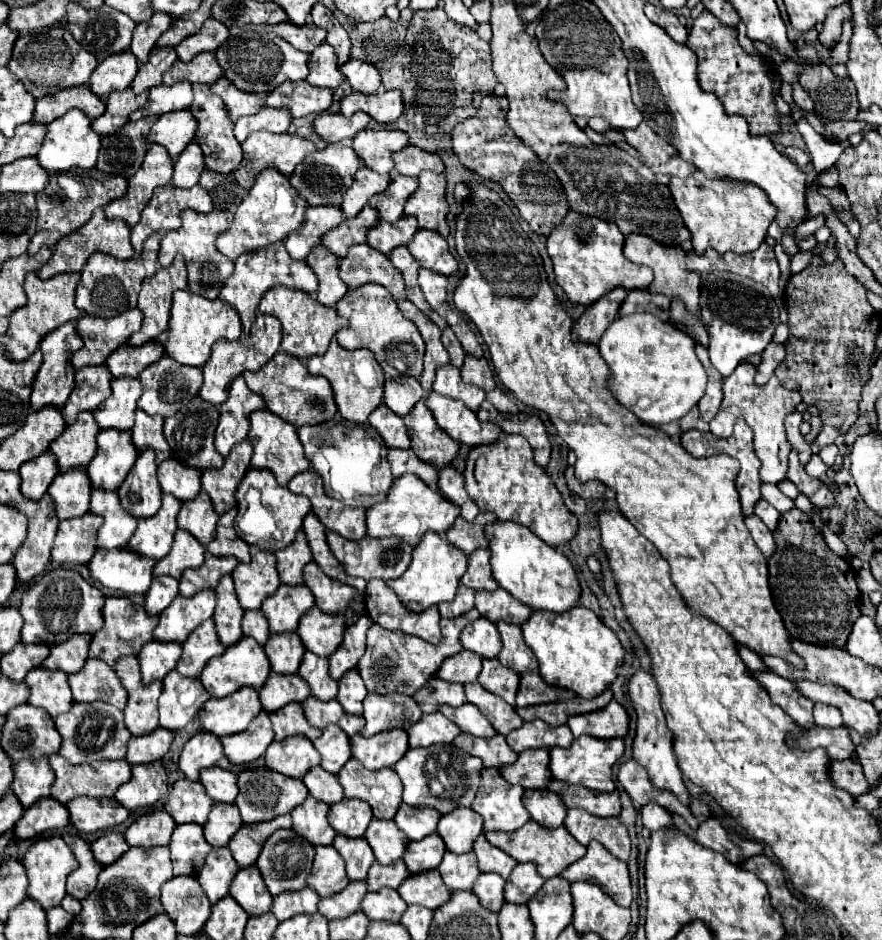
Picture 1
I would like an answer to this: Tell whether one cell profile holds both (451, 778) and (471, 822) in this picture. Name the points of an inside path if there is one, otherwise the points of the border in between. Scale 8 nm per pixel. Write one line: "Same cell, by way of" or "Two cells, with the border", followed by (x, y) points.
Two cells, with the border (441, 814), (451, 813), (454, 809), (461, 808), (461, 806), (471, 807)

